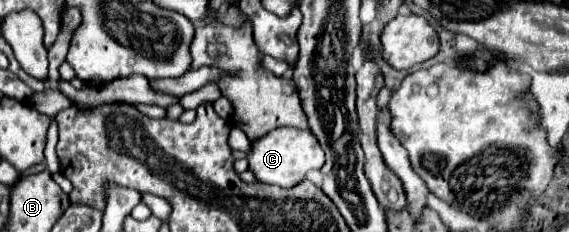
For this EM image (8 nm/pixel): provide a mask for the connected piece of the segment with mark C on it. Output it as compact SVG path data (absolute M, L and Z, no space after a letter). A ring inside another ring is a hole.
M276 128L268 132L260 140L252 142L252 150L248 154L248 170L254 172L256 180L262 184L276 184L282 188L290 188L304 180L306 172L320 170L324 164L324 152L310 130L298 128Z

